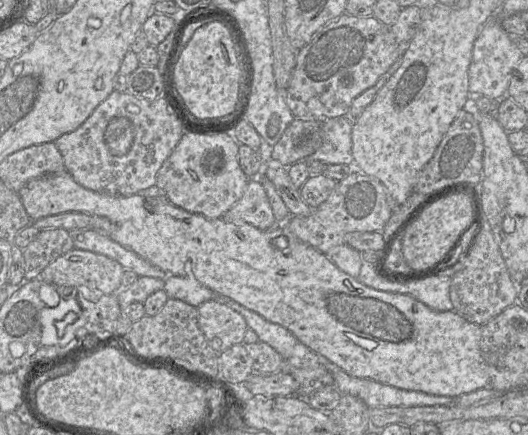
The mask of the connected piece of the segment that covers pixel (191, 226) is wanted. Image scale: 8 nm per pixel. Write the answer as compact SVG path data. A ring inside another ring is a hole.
M66 171L48 174L29 181L19 192L22 204L32 221L58 215L66 212L84 212L108 218L114 224L114 231L108 235L120 245L132 250L138 256L150 264L162 269L168 275L191 277L208 287L209 289L227 296L244 307L260 314L265 319L280 324L288 329L299 341L314 352L326 357L328 360L339 366L347 374L374 380L400 389L419 391L430 395L458 398L462 395L477 391L483 388L490 388L490 377L484 359L481 354L482 327L467 321L461 315L452 311L435 311L412 296L385 292L373 289L359 282L342 270L340 270L327 256L316 248L300 241L286 226L285 223L275 223L268 230L260 230L250 224L234 224L222 218L207 218L201 214L188 212L172 204L165 195L143 196L134 194L130 196L109 195L98 193L78 184Z

